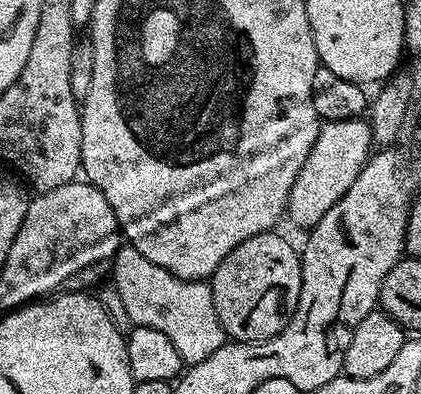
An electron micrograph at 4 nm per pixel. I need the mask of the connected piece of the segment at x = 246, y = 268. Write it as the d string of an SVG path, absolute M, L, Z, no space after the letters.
M271 230L248 238L248 242L240 242L240 246L236 246L236 250L232 250L232 254L228 254L224 262L216 266L213 276L209 277L212 302L216 302L216 314L231 341L254 344L257 340L272 338L280 334L280 330L284 330L284 326L290 321L290 315L296 310L302 285L302 257L297 247L293 248L278 234Z

